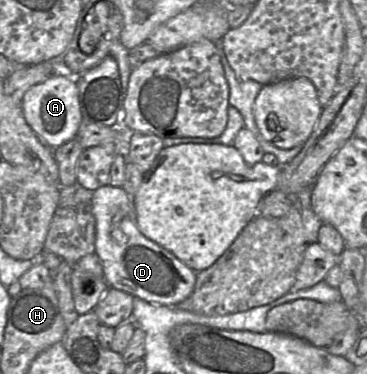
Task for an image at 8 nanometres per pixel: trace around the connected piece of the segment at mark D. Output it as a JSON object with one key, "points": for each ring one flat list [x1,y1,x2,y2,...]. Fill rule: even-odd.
{"points":[[107,184,94,190,92,212,96,219,94,253,102,261,103,278,109,288,125,291,155,305,172,307,192,294,197,273,140,232,133,198,122,187]]}

